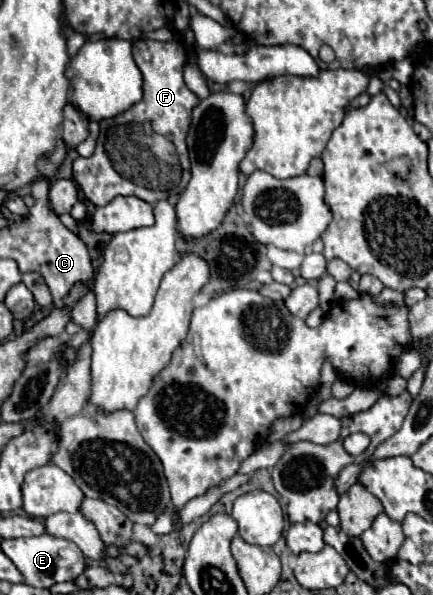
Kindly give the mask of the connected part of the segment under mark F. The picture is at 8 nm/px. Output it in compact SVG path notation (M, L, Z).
M136 40L132 44L132 54L134 62L140 68L144 76L144 96L140 102L136 102L132 108L126 112L118 114L116 124L128 124L128 122L150 122L152 130L158 134L172 134L174 136L174 146L184 170L182 182L178 186L178 192L182 192L190 180L190 162L188 162L188 148L186 148L186 132L190 126L190 112L198 104L198 96L192 94L182 78L182 70L186 64L186 50L182 42L172 40L172 42L158 42L158 40Z

